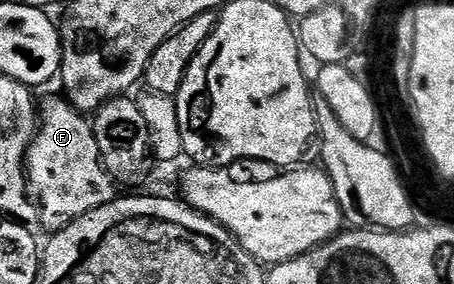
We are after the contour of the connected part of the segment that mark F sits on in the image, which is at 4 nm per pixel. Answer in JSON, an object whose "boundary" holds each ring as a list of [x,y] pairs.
{"boundary":[[[62,96],[46,98],[43,102],[41,99],[38,106],[38,129],[30,141],[30,147],[26,149],[26,177],[29,189],[36,195],[41,209],[45,213],[47,210],[54,218],[62,218],[61,220],[73,220],[84,216],[104,204],[113,202],[116,197],[116,183],[106,173],[102,166],[102,158],[98,155],[91,119],[75,110]]]}

